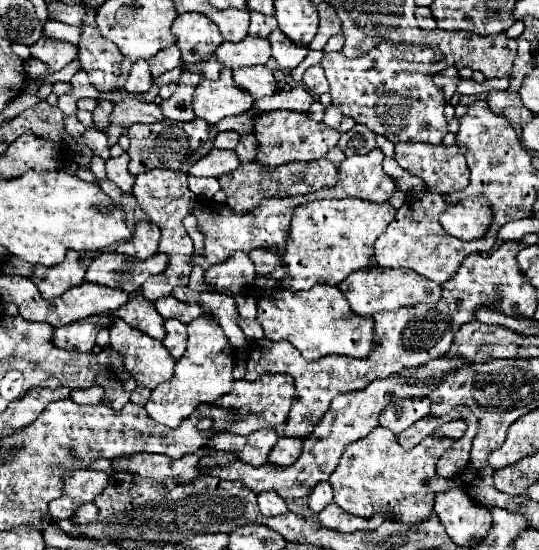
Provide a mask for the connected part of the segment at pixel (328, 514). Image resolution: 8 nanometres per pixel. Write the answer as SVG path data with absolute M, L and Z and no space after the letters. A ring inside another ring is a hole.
M336 503L328 504L320 513L318 513L319 522L333 531L341 533L355 533L355 531L373 531L377 529L385 520L385 513L378 513L369 519L355 517L351 513L345 513Z

